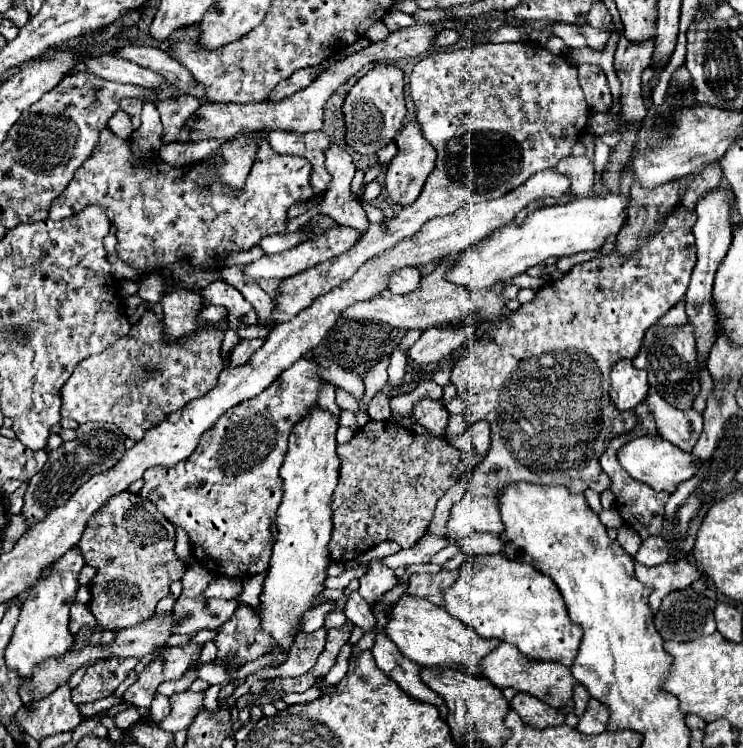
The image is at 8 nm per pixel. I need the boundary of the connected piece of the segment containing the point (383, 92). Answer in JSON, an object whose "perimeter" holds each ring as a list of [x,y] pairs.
{"perimeter":[[[376,64],[352,86],[342,104],[342,112],[346,122],[346,144],[362,156],[374,156],[380,148],[394,140],[396,132],[404,124],[404,72],[394,64]]]}

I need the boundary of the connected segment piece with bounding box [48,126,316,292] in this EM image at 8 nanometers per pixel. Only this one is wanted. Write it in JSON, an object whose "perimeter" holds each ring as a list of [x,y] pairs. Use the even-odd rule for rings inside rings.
{"perimeter":[[[108,126],[100,132],[100,142],[94,148],[92,156],[76,170],[64,192],[52,202],[48,218],[50,220],[64,220],[78,214],[85,206],[96,204],[102,206],[116,228],[116,252],[118,256],[144,274],[160,271],[164,274],[168,288],[188,288],[200,290],[214,280],[220,280],[220,274],[214,266],[214,256],[218,252],[240,252],[256,246],[262,236],[266,234],[284,234],[286,232],[286,210],[294,202],[304,202],[314,198],[312,186],[308,184],[310,164],[304,158],[294,156],[274,156],[270,144],[262,140],[256,144],[254,164],[246,178],[242,190],[228,188],[218,180],[210,182],[210,172],[206,170],[204,162],[194,162],[188,166],[170,166],[160,154],[134,154],[130,140],[116,136]]]}

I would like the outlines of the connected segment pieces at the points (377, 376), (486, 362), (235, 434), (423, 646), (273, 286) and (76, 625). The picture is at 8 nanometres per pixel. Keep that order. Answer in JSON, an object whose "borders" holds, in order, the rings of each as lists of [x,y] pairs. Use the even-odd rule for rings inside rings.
{"borders":[[[[386,356],[384,360],[380,360],[374,368],[370,368],[370,370],[366,372],[366,378],[364,378],[366,394],[364,398],[358,402],[360,410],[367,412],[371,399],[386,386],[386,382],[388,382],[388,372],[386,372],[388,364],[390,364],[390,356]]],[[[676,206],[672,214],[668,214],[668,220],[664,224],[664,228],[658,232],[658,236],[652,236],[652,240],[648,240],[648,244],[644,248],[640,248],[640,252],[636,252],[636,256],[630,256],[628,260],[624,260],[620,264],[620,256],[616,256],[616,252],[602,256],[602,258],[592,258],[588,262],[582,262],[578,266],[574,266],[570,272],[564,274],[562,280],[554,280],[548,282],[544,288],[540,288],[534,296],[532,302],[522,304],[516,312],[508,314],[506,320],[502,320],[498,324],[498,328],[492,328],[486,332],[486,336],[482,340],[477,340],[469,348],[462,360],[458,360],[452,368],[452,384],[458,388],[458,398],[462,398],[466,402],[466,424],[474,424],[478,420],[488,420],[492,424],[492,444],[488,450],[488,456],[474,466],[472,476],[468,480],[468,490],[464,494],[462,500],[458,500],[452,510],[450,510],[450,518],[446,522],[446,534],[444,538],[448,542],[460,542],[464,540],[470,532],[490,532],[490,534],[500,534],[504,528],[502,520],[500,520],[500,512],[496,508],[496,492],[504,486],[510,484],[514,480],[528,480],[534,484],[564,484],[570,488],[570,492],[584,492],[584,490],[596,490],[598,494],[604,492],[608,488],[608,476],[600,470],[598,458],[604,452],[604,442],[610,440],[610,436],[618,436],[620,432],[628,432],[632,430],[634,420],[634,412],[630,410],[628,414],[616,412],[616,408],[612,408],[612,404],[608,402],[608,388],[610,388],[610,366],[616,364],[616,360],[622,358],[636,358],[636,354],[640,352],[642,346],[642,338],[646,334],[646,330],[656,324],[670,308],[674,308],[686,294],[686,288],[690,284],[690,274],[694,270],[696,264],[696,246],[692,246],[692,224],[696,222],[696,214],[692,210],[686,210],[682,206]]],[[[298,360],[262,394],[222,414],[220,420],[208,432],[204,432],[196,452],[188,460],[170,468],[156,466],[144,472],[144,488],[140,490],[140,496],[152,500],[170,522],[180,526],[190,536],[194,560],[206,566],[212,574],[244,580],[268,570],[274,544],[270,528],[280,504],[278,472],[288,452],[288,436],[292,428],[318,404],[318,392],[326,384],[328,382],[320,376],[320,364],[316,360]]],[[[402,594],[390,608],[386,636],[398,646],[402,656],[420,666],[462,666],[466,674],[478,676],[480,660],[498,646],[498,640],[486,640],[476,634],[474,628],[466,626],[460,618],[454,618],[444,608],[434,606],[426,598]]],[[[260,278],[260,280],[256,280],[256,282],[258,282],[258,286],[272,298],[272,302],[276,302],[276,298],[278,298],[278,288],[280,288],[282,280],[278,280],[278,278],[272,278],[272,280]]],[[[74,602],[70,607],[70,633],[76,636],[76,632],[78,632],[82,626],[96,628],[96,620],[94,620],[94,616],[92,616],[92,612],[88,610],[86,604],[78,604],[78,602]]]]}

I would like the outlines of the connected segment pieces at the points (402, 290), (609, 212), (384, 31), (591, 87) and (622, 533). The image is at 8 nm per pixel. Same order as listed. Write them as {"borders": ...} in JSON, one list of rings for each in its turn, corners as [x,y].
{"borders":[[[[402,268],[400,272],[392,274],[390,290],[394,294],[408,294],[420,286],[420,280],[422,280],[422,274],[418,268]]],[[[608,194],[598,198],[572,200],[568,204],[544,206],[528,214],[520,226],[504,226],[486,240],[468,248],[456,266],[448,272],[448,280],[462,284],[468,290],[480,290],[492,286],[492,282],[510,280],[526,272],[530,266],[546,262],[546,258],[562,258],[578,252],[600,250],[608,236],[618,236],[618,232],[624,228],[630,204],[630,196]]],[[[378,20],[376,24],[372,24],[372,28],[368,28],[366,38],[368,38],[370,42],[378,42],[378,40],[384,40],[388,34],[390,34],[390,30],[386,28],[386,24],[384,24],[382,20]]],[[[580,64],[578,80],[584,90],[588,108],[592,112],[608,112],[610,104],[612,104],[612,94],[610,94],[608,80],[606,80],[606,74],[602,72],[602,68],[592,66],[592,64]]],[[[622,526],[620,530],[618,530],[618,544],[630,554],[630,556],[634,556],[636,552],[638,552],[638,546],[640,546],[640,542],[642,542],[642,538],[632,530],[632,528],[628,528],[628,526]]]]}

